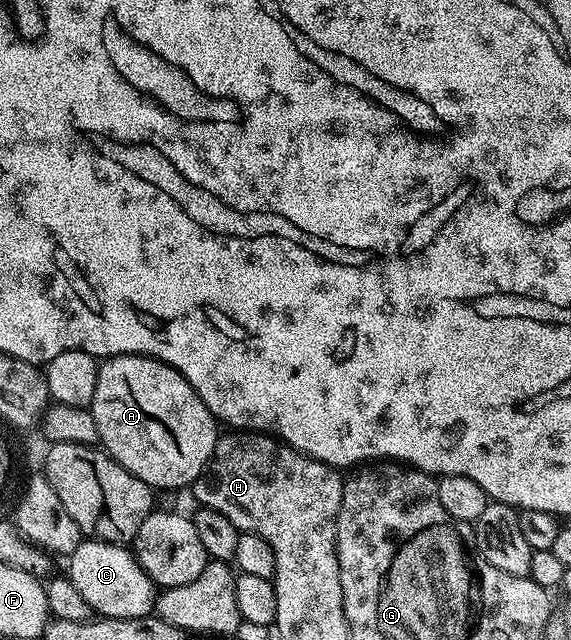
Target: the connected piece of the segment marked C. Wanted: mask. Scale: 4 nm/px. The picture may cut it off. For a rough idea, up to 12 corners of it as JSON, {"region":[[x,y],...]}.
{"region":[[86,538],[68,579],[91,613],[155,611],[156,585],[129,547]]}

